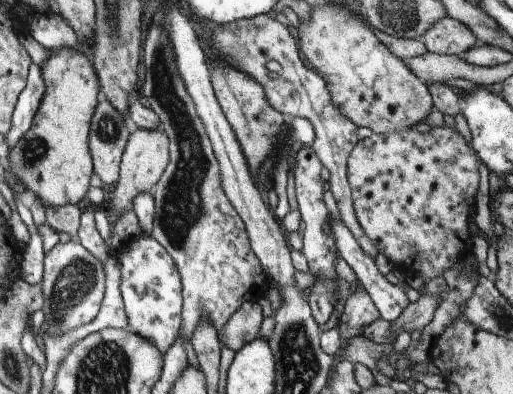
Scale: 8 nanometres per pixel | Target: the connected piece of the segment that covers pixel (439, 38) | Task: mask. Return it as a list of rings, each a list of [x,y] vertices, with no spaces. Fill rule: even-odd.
[[[449,16],[437,20],[421,39],[428,51],[442,55],[459,56],[484,44],[470,28]]]

